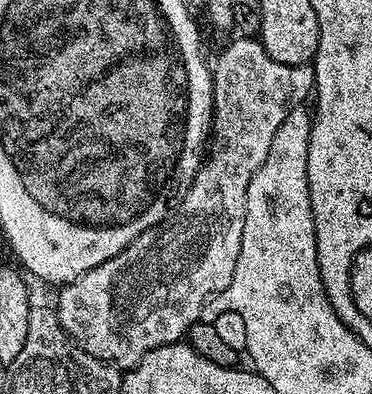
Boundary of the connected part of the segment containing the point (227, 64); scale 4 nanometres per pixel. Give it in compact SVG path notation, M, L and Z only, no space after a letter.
M255 38L235 40L213 60L211 89L215 111L211 121L209 147L193 186L179 207L159 225L138 236L121 254L93 266L81 278L58 289L59 321L79 347L93 358L113 364L120 370L134 368L149 350L174 344L186 337L187 330L200 323L199 315L208 300L225 291L233 280L245 230L247 191L253 174L265 162L270 143L293 109L312 95L315 69L311 64L286 64L269 58Z

